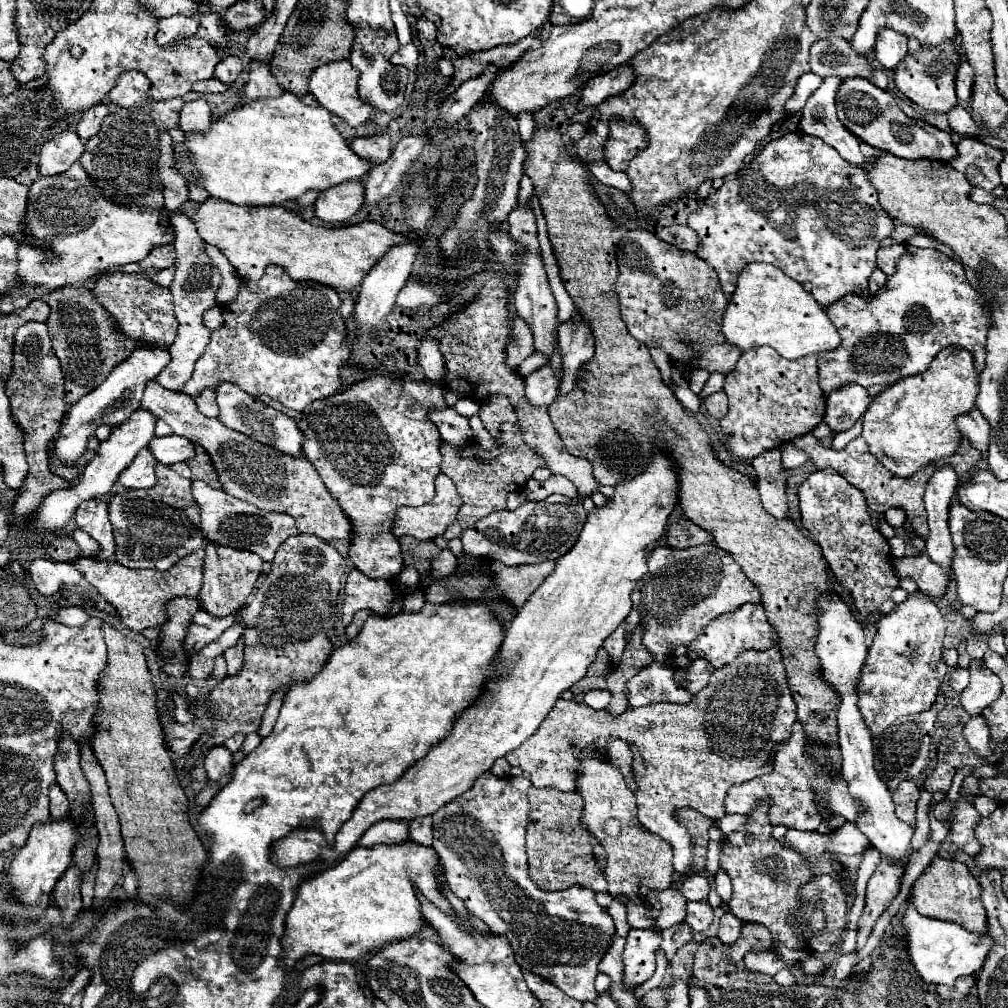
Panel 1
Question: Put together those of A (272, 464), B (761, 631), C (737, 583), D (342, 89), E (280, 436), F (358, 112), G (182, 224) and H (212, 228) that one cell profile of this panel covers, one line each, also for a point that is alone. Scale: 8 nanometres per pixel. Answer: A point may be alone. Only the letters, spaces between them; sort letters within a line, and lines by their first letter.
A
B
C
D F
E
G
H

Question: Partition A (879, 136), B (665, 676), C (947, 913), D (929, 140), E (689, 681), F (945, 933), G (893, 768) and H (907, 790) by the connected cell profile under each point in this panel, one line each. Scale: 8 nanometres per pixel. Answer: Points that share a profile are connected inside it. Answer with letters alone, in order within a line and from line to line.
A D
B
C
E
F
G
H

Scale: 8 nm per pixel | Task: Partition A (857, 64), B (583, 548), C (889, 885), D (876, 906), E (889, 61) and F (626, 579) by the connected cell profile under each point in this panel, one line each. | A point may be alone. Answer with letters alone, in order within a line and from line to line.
A
B F
C D
E

